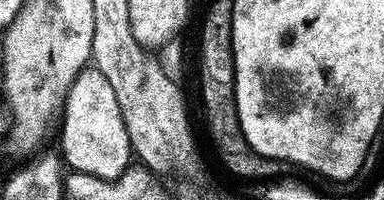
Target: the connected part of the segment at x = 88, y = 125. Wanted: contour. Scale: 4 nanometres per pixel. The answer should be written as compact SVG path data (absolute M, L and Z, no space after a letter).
M94 65L83 67L66 93L62 119L62 151L67 168L101 179L115 179L132 163L132 150L120 104L104 73Z

